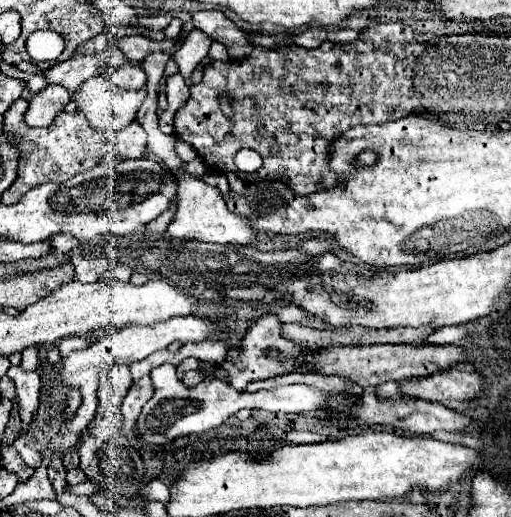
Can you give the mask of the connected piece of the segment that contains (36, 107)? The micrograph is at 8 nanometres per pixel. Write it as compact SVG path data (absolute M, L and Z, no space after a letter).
M47 85L43 91L35 93L29 101L25 113L25 123L29 127L47 127L51 121L65 111L65 105L71 101L71 93L63 85Z

